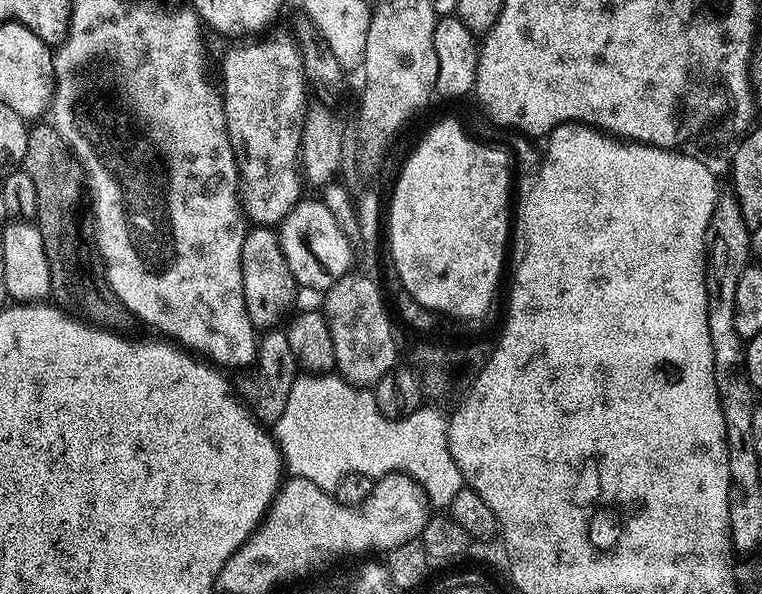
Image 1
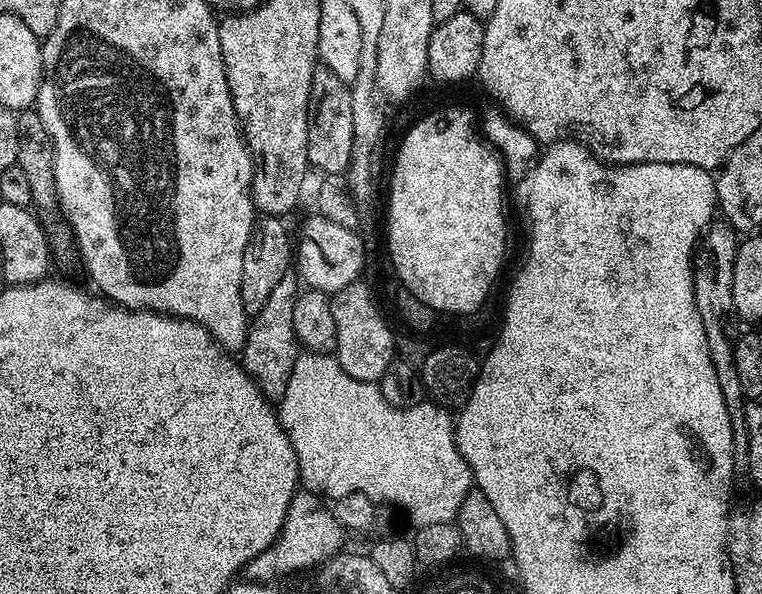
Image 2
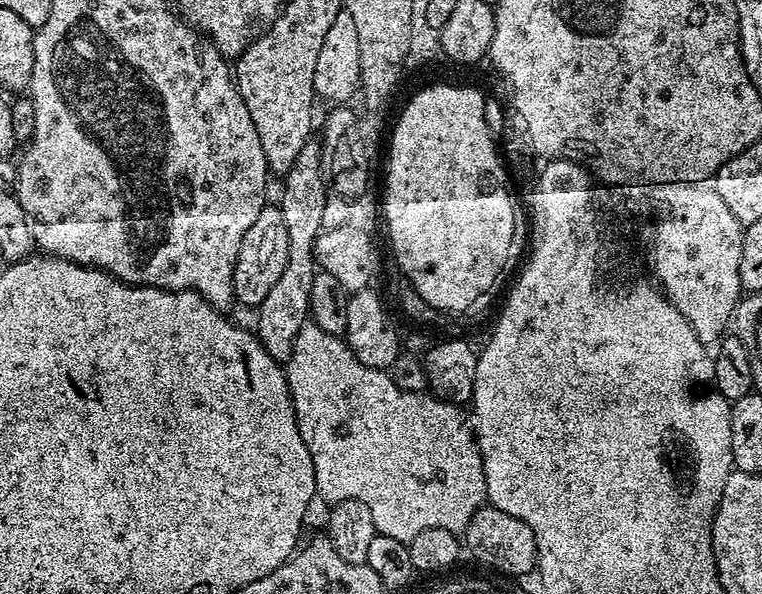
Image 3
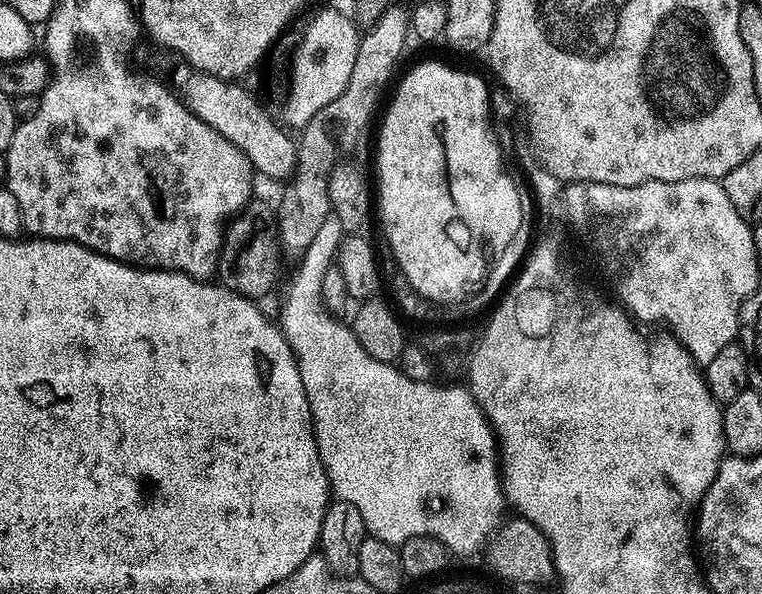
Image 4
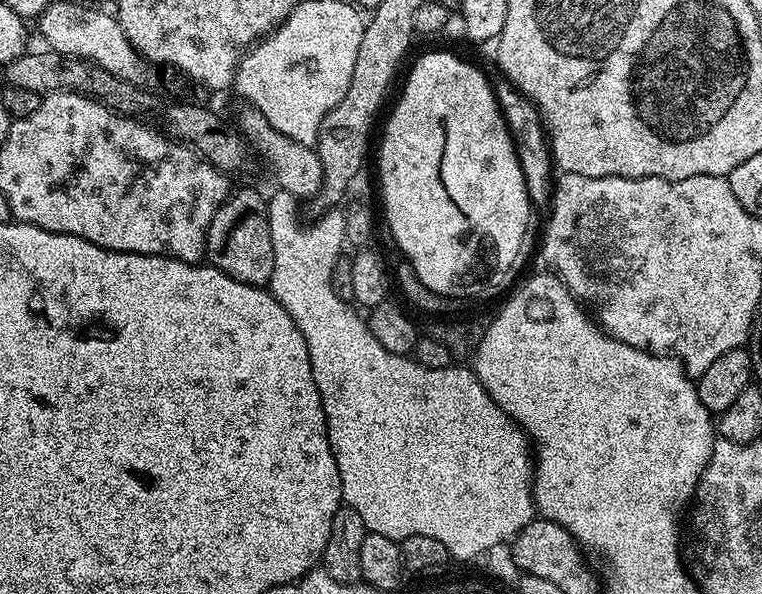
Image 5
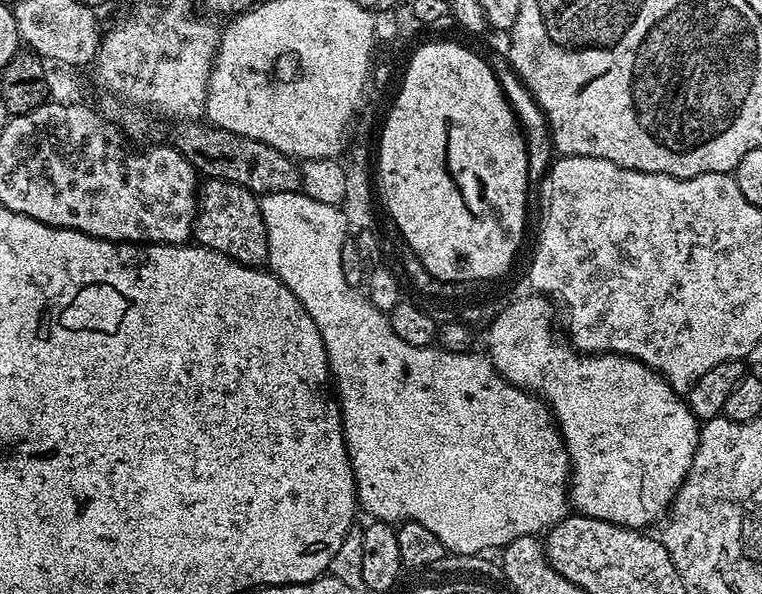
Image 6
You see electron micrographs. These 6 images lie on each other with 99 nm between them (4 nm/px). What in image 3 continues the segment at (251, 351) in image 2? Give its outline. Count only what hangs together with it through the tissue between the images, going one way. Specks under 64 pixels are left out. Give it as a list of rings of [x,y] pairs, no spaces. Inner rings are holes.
[[[310,138],[298,150],[298,158],[290,170],[282,176],[284,189],[280,192],[278,207],[282,214],[282,222],[286,222],[286,267],[274,282],[274,287],[266,293],[266,298],[258,305],[260,312],[256,316],[254,331],[259,338],[261,346],[279,364],[287,363],[293,353],[294,342],[298,338],[298,330],[309,319],[308,299],[310,298],[310,285],[314,282],[318,271],[316,266],[316,240],[321,232],[322,209],[326,206],[329,191],[324,186],[322,170],[320,169],[320,142],[319,139]]]

